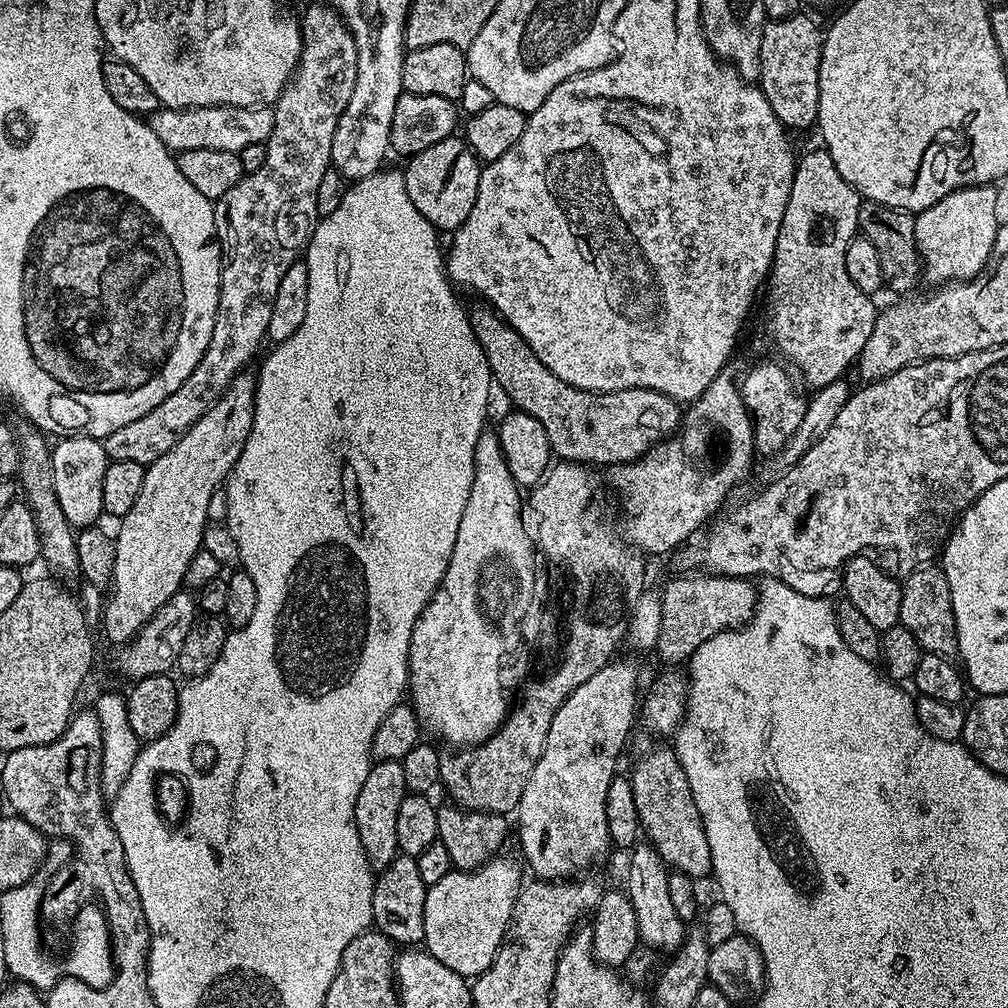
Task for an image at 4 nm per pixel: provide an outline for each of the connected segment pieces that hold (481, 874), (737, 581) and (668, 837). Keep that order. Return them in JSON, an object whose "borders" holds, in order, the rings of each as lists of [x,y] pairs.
{"borders":[[[[497,854],[491,860],[468,871],[454,870],[446,874],[446,878],[428,885],[426,894],[426,910],[424,911],[424,938],[423,947],[442,966],[450,966],[454,974],[465,978],[475,978],[490,967],[500,949],[500,943],[510,922],[510,914],[514,914],[514,902],[518,898],[522,887],[520,880],[520,868],[522,864],[519,859],[512,856]]],[[[699,575],[672,580],[662,588],[663,620],[654,652],[660,655],[664,666],[681,665],[694,654],[698,646],[702,646],[702,642],[714,638],[722,629],[743,628],[756,613],[758,588],[751,579],[743,576]]],[[[668,747],[646,753],[633,766],[630,779],[643,839],[652,845],[669,869],[685,872],[693,878],[704,875],[707,877],[712,870],[710,842],[706,842],[706,830],[698,814],[694,794],[690,794],[686,770],[682,770],[675,751]]]]}

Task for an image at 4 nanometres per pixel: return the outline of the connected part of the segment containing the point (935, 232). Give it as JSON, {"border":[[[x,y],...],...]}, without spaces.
{"border":[[[979,184],[973,188],[959,188],[946,198],[934,202],[926,210],[915,213],[914,238],[922,265],[922,276],[932,286],[949,282],[973,280],[984,269],[990,250],[994,246],[1001,217],[996,217],[996,192],[992,184]]]}

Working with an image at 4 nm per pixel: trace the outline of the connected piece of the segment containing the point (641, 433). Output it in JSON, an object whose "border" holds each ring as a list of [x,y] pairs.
{"border":[[[491,306],[471,309],[472,329],[486,354],[491,379],[508,395],[517,412],[538,418],[550,438],[553,457],[564,462],[597,466],[629,464],[646,455],[681,427],[682,408],[666,394],[649,388],[627,388],[617,392],[587,392],[562,382],[530,350],[530,346]]]}

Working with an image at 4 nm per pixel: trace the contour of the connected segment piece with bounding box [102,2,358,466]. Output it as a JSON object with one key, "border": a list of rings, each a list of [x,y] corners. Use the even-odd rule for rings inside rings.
{"border":[[[331,3],[310,5],[304,16],[299,17],[299,22],[304,48],[292,79],[285,84],[272,108],[274,126],[266,141],[266,162],[262,162],[260,169],[245,174],[239,182],[230,186],[230,190],[226,190],[226,194],[222,194],[222,198],[214,204],[216,239],[220,241],[220,297],[210,346],[206,346],[202,362],[194,366],[194,374],[190,374],[190,378],[186,378],[186,382],[182,382],[182,386],[174,390],[166,402],[154,406],[150,414],[142,414],[142,418],[122,426],[122,430],[114,430],[114,434],[104,437],[102,443],[109,461],[138,462],[145,466],[154,463],[166,454],[166,450],[170,450],[170,446],[177,444],[182,434],[186,434],[186,430],[194,426],[206,410],[210,410],[213,402],[228,389],[232,379],[247,369],[244,367],[251,362],[260,343],[265,343],[274,294],[278,294],[278,282],[282,282],[282,274],[297,264],[307,249],[312,230],[318,223],[318,185],[322,183],[322,174],[330,171],[330,146],[334,142],[334,130],[338,130],[338,118],[342,118],[348,108],[350,94],[354,94],[354,82],[358,78],[358,46],[352,31],[345,26],[344,19]]]}

